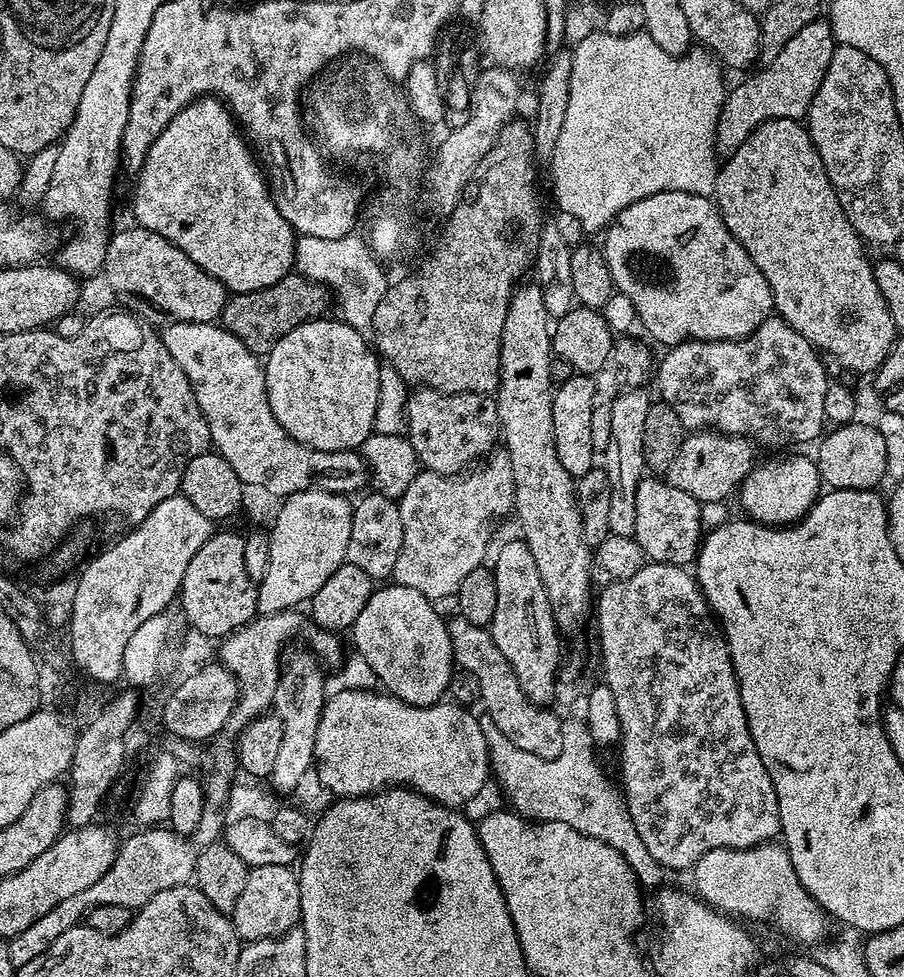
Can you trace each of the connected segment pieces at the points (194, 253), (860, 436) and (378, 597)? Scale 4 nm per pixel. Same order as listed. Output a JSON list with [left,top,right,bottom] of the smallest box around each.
[[132,95,297,293],[814,424,888,490],[350,582,456,706]]

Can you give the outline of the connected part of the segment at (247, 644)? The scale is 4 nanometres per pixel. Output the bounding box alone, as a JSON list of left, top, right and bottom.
[219,610,306,733]

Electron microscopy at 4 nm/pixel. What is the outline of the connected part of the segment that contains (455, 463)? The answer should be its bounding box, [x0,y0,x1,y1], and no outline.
[407,386,501,475]

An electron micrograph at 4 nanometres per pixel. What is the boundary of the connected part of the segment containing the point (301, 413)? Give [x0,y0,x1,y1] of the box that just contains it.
[263,318,382,452]

